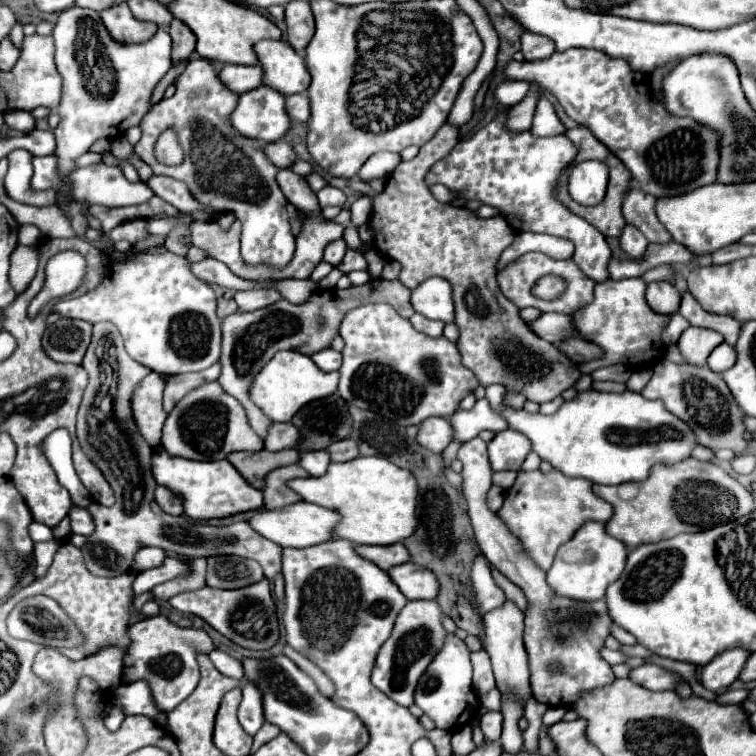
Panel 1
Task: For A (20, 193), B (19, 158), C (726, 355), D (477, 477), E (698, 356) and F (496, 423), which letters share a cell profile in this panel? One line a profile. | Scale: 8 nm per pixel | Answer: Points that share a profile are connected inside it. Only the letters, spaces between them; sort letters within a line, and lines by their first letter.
A B
C
D
E
F

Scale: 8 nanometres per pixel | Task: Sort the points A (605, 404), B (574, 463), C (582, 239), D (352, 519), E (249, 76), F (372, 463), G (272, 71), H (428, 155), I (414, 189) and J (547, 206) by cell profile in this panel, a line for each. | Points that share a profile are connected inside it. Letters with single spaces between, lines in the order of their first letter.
A B
C J
D F
E
G
H I

